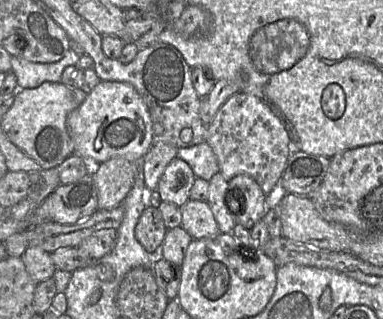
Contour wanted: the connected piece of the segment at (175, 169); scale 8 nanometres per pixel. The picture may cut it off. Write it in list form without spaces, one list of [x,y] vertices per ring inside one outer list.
[[[173,159],[165,168],[157,185],[157,192],[164,202],[182,207],[189,200],[189,193],[196,176],[182,159]]]

